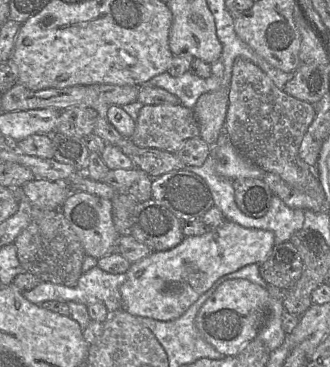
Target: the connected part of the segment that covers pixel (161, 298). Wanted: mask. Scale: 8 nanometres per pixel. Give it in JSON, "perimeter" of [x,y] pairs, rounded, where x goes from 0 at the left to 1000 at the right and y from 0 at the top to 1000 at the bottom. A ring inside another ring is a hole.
{"perimeter":[[[682,602],[670,616],[636,624],[615,640],[558,646],[536,670],[503,684],[461,687],[391,725],[382,760],[364,779],[370,842],[406,861],[485,875],[533,869],[679,749],[715,741],[758,719],[800,714],[821,692],[830,670],[827,632],[739,621],[700,602]]]}

